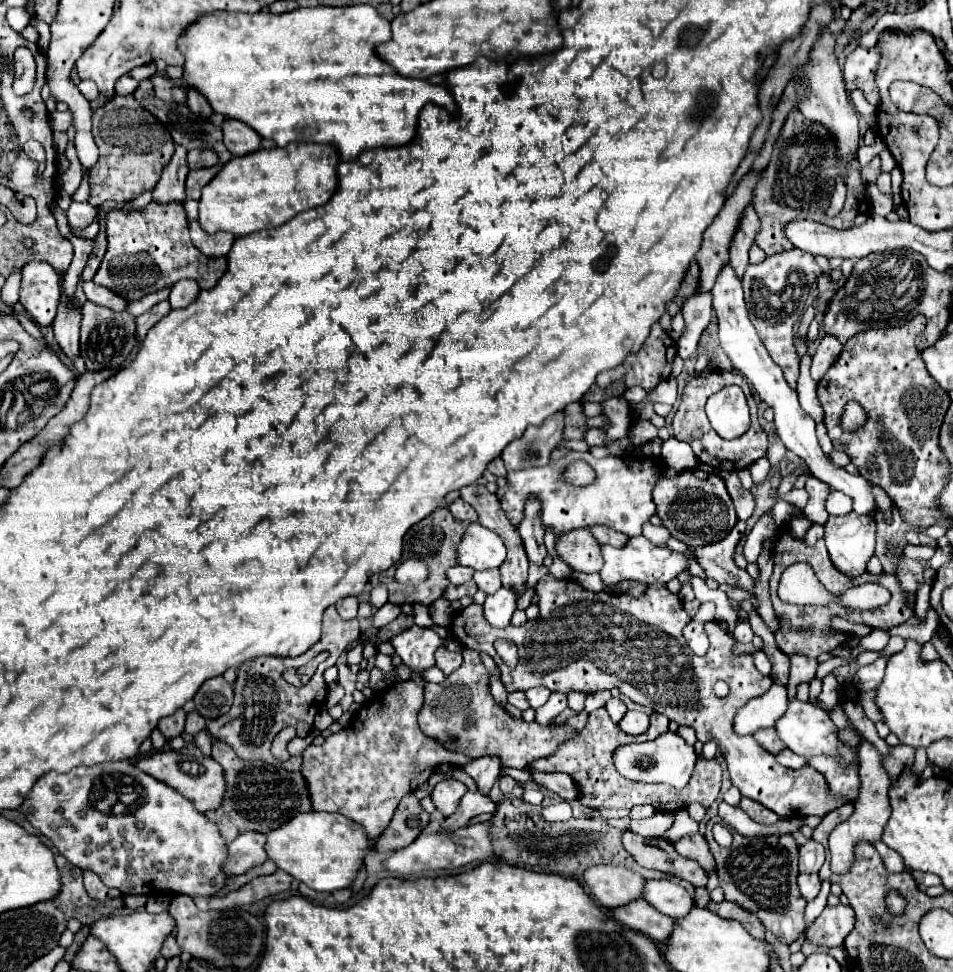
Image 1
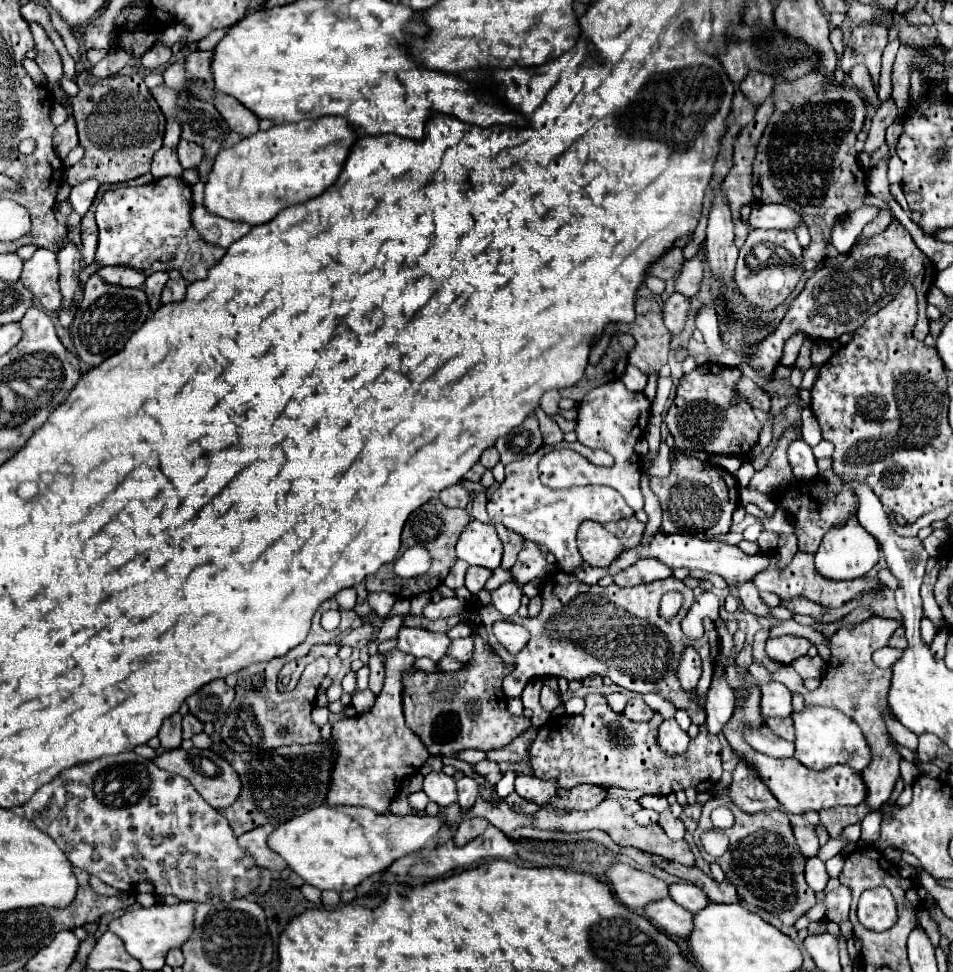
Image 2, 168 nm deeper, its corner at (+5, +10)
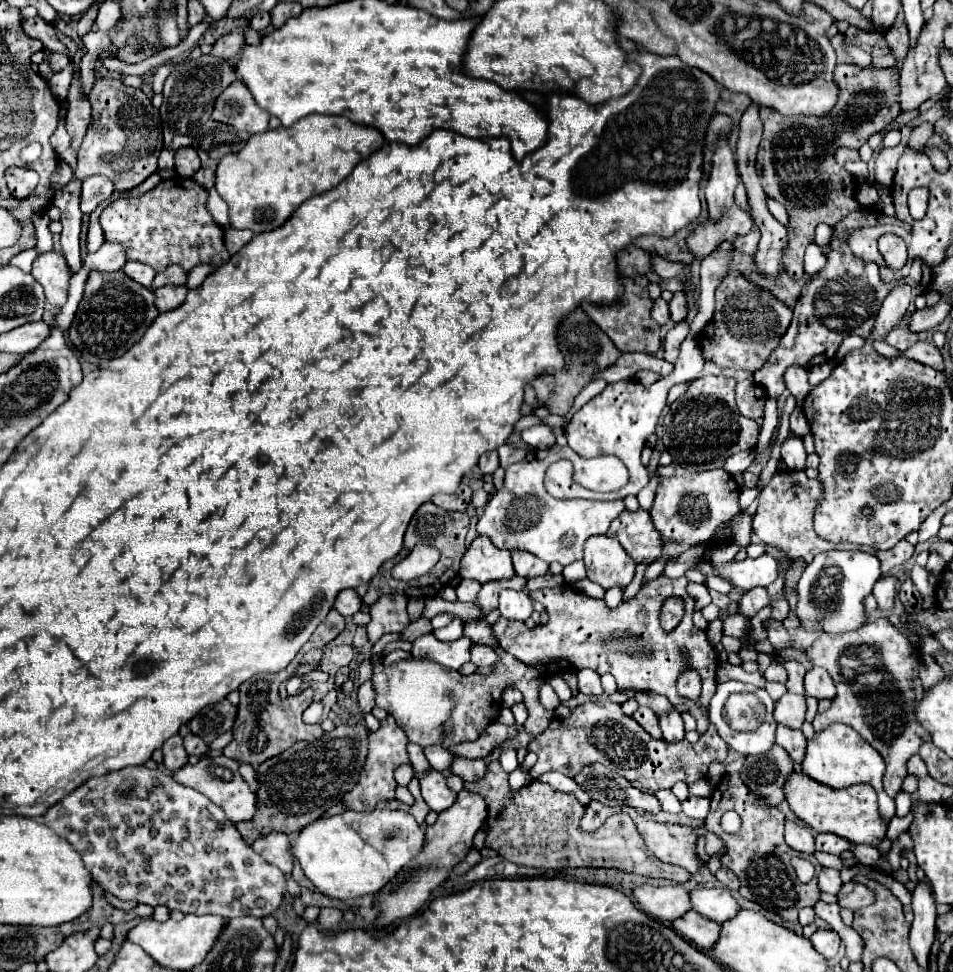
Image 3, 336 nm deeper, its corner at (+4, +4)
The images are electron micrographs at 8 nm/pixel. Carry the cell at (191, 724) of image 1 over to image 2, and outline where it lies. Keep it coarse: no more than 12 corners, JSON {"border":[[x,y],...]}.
{"border":[[193,714],[183,716],[183,738],[203,732],[203,724]]}

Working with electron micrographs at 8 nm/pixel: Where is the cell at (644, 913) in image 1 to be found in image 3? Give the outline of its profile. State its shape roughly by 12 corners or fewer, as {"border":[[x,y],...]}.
{"border":[[694,910],[672,920],[678,936],[702,952],[718,940],[718,922]]}

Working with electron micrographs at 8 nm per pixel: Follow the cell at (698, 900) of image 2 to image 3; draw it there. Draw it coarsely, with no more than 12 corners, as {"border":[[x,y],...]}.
{"border":[[728,888],[690,892],[692,908],[714,920],[732,918],[740,906]]}

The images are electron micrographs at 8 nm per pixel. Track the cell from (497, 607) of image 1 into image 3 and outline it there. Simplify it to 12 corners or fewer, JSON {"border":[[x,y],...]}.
{"border":[[502,590],[498,610],[508,620],[534,612],[526,592]]}

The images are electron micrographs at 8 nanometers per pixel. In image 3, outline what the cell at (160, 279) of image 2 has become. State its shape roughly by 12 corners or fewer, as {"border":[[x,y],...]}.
{"border":[[170,266],[156,274],[152,290],[164,284],[184,284],[186,274],[180,266]]}

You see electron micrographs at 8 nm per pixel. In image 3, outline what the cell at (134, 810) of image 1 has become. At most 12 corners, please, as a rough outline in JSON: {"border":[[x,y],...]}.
{"border":[[162,768],[38,818],[120,900],[270,916],[284,874]]}

